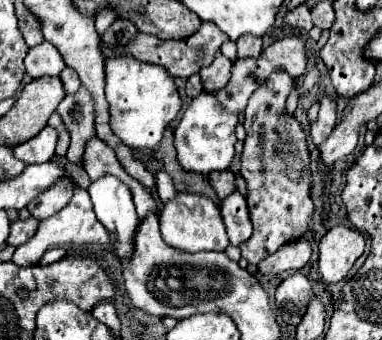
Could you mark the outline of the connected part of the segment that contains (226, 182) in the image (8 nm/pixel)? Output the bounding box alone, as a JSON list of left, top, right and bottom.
[207,170,235,200]

